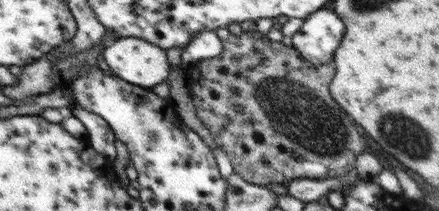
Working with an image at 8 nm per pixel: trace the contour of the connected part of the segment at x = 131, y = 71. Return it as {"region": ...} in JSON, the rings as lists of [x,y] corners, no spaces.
{"region":[[[138,37],[115,40],[102,53],[107,65],[126,83],[151,89],[167,81],[170,63],[165,50]]]}

